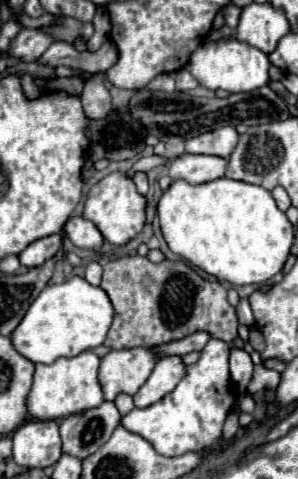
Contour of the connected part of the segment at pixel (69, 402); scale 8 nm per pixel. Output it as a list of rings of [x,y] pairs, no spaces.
[[[84,351],[72,359],[56,359],[50,365],[36,363],[34,381],[26,397],[26,409],[34,419],[62,419],[84,409],[92,409],[104,401],[100,383],[98,383],[98,365],[100,359],[92,351]]]

